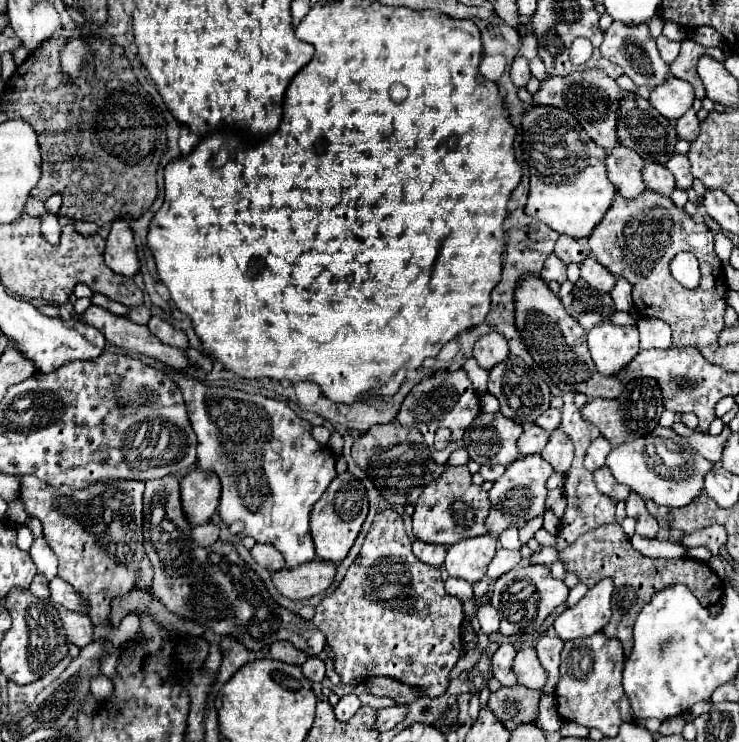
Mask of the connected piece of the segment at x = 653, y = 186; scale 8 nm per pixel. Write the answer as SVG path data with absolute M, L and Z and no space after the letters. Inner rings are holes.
M645 164L643 180L645 180L645 186L649 190L663 194L663 196L671 196L671 192L675 190L675 178L661 164Z

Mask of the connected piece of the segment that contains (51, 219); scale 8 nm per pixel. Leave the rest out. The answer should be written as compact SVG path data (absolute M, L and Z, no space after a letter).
M43 214L41 216L41 236L49 242L49 244L59 244L59 234L61 234L61 226L57 222L57 216L53 214Z

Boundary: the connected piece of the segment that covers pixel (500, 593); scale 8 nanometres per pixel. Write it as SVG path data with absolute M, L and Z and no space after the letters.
M515 566L497 582L493 584L491 590L491 604L497 608L501 616L501 634L511 636L511 634L531 634L541 628L545 618L561 606L569 596L569 588L563 584L563 580L557 580L549 566Z

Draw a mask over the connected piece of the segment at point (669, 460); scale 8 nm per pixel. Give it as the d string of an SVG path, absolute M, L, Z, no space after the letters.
M663 426L631 444L617 446L609 454L607 466L619 484L629 486L643 500L653 500L655 504L669 508L691 504L691 500L695 500L703 490L703 476L713 468L713 464L689 448L687 440L683 440L673 428Z

